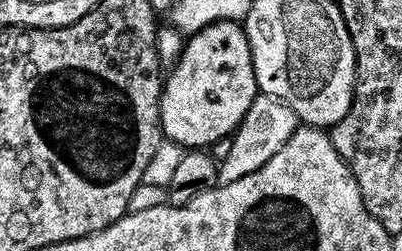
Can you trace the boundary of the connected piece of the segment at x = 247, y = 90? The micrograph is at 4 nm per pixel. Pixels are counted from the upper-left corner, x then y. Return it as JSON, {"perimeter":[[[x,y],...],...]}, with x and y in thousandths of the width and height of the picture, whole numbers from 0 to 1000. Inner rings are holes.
{"perimeter":[[[545,84],[495,116],[458,159],[450,223],[418,271],[400,355],[400,514],[408,550],[453,594],[520,594],[527,570],[567,558],[604,482],[624,402],[644,375],[634,275],[624,243],[624,179],[600,92]]]}

